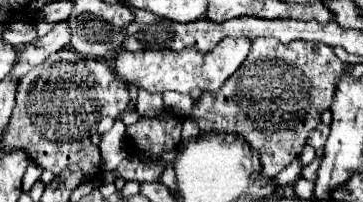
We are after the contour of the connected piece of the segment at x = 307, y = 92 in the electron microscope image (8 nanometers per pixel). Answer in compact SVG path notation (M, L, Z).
M273 37L269 39L253 39L251 53L247 61L237 69L233 77L219 91L203 91L197 99L197 105L191 111L201 125L201 131L225 131L225 133L239 133L247 139L253 149L259 149L263 177L275 177L281 169L285 169L299 153L303 151L309 131L313 131L321 119L321 113L329 109L331 97L335 91L335 81L339 77L339 69L343 69L343 61L333 53L333 49L325 43L311 43L311 41L291 41L281 43Z

